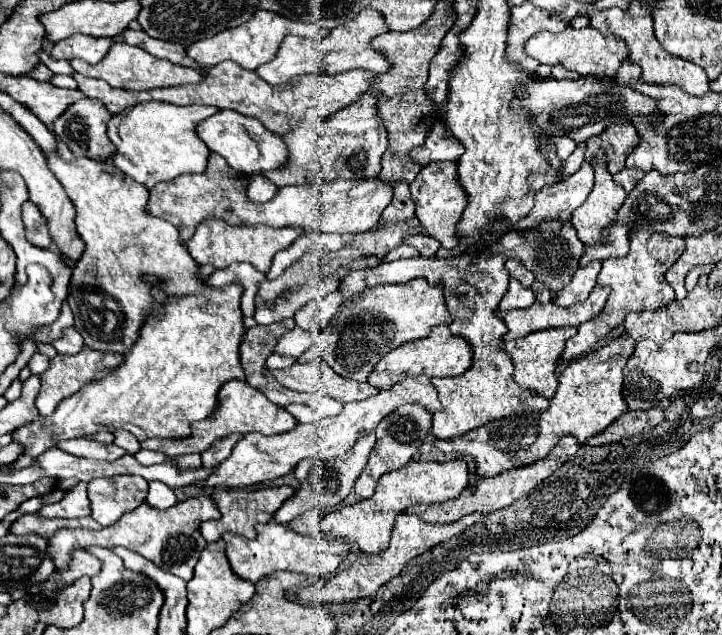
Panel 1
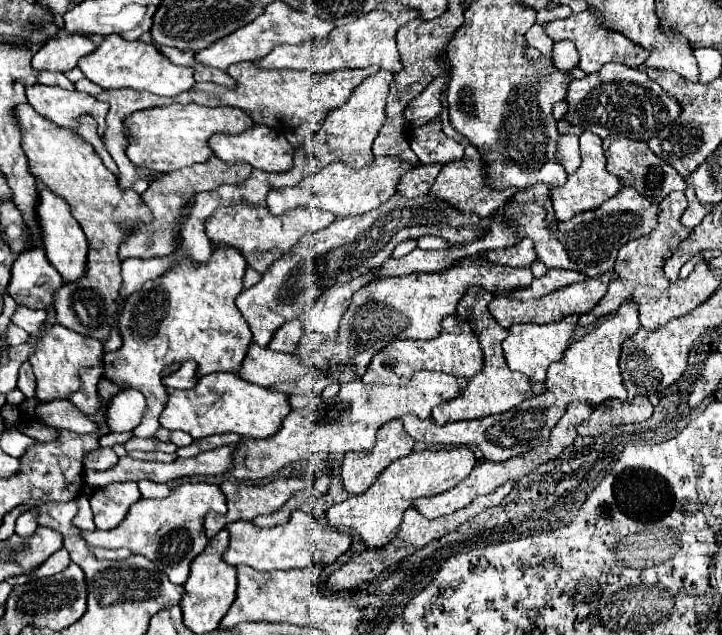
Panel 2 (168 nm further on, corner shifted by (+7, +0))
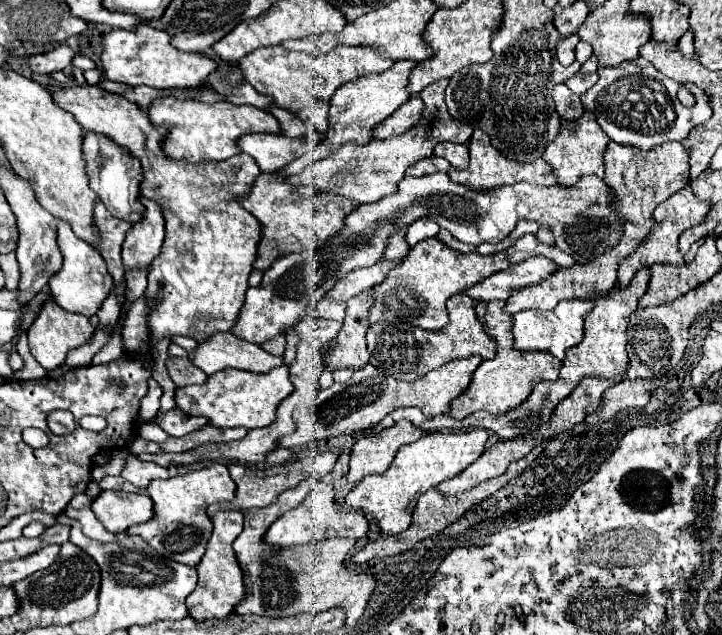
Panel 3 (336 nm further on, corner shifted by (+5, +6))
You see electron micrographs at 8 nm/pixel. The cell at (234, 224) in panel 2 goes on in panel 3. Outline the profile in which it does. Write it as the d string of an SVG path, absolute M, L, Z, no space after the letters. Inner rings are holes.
M260 174L252 184L252 190L240 196L238 204L246 208L262 226L262 240L259 245L259 256L256 258L260 270L270 268L274 256L278 258L284 256L286 252L300 252L306 246L326 244L326 240L330 240L330 236L334 236L338 228L342 228L342 220L346 212L350 212L350 208L356 206L352 200L340 196L338 198L326 196L324 192L318 192L318 188L310 188L310 186L290 188L290 184L286 184L286 180L276 174ZM271 240L274 240L274 246L267 247L267 254L264 254L263 245L270 245ZM271 250L274 252L269 253Z

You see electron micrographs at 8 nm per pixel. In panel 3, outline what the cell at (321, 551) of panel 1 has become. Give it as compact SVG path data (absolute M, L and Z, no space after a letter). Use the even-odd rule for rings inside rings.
M316 482L314 488L308 492L304 502L280 516L264 534L262 542L268 546L276 548L290 548L290 546L302 546L302 544L312 544L318 540L328 540L328 538L364 538L368 532L368 520L364 512L358 512L354 508L342 508L334 504L334 488L324 482Z

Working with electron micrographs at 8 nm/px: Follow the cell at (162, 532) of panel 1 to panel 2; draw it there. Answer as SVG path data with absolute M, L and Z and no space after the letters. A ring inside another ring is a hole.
M206 482L180 484L170 492L168 498L162 500L140 498L136 504L132 504L128 516L114 530L82 532L82 536L90 546L128 548L134 554L142 554L148 560L152 560L160 570L164 570L174 584L184 584L190 576L190 562L208 544L204 516L210 510L220 514L226 512L226 498L218 484L206 484Z

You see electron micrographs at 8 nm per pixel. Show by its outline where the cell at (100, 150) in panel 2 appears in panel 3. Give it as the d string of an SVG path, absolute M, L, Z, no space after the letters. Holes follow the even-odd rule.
M86 132L84 156L88 166L88 176L90 176L90 188L100 196L106 208L118 218L124 218L128 222L138 222L142 214L142 206L138 204L138 188L142 182L140 164L132 160L122 146L118 146L114 140L98 132Z

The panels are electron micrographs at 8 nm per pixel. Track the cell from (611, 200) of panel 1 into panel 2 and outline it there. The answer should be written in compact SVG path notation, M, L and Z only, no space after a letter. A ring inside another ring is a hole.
M584 132L580 136L580 156L582 156L582 164L578 166L578 170L574 174L570 174L566 178L564 186L556 186L550 188L552 190L552 208L558 220L568 220L584 210L594 210L598 208L602 202L606 202L608 198L612 198L614 194L618 194L622 190L622 184L618 178L614 178L608 170L606 170L606 158L604 158L604 150L602 150L602 140L592 134L592 132Z

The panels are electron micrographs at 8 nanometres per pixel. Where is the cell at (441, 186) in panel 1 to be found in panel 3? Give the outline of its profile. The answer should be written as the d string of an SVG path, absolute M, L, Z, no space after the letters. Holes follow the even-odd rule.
M474 130L468 146L470 146L468 168L466 170L454 170L454 168L448 170L450 180L460 186L466 186L470 190L494 190L494 188L500 188L506 184L516 184L522 180L536 184L536 186L554 186L554 174L550 174L550 168L544 160L536 160L534 164L518 164L514 160L508 160L490 144L490 138L482 130Z

